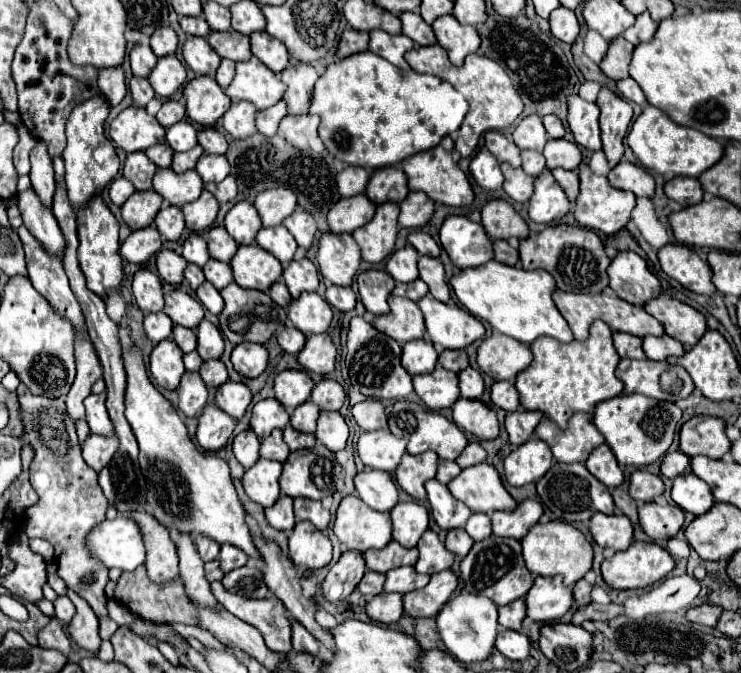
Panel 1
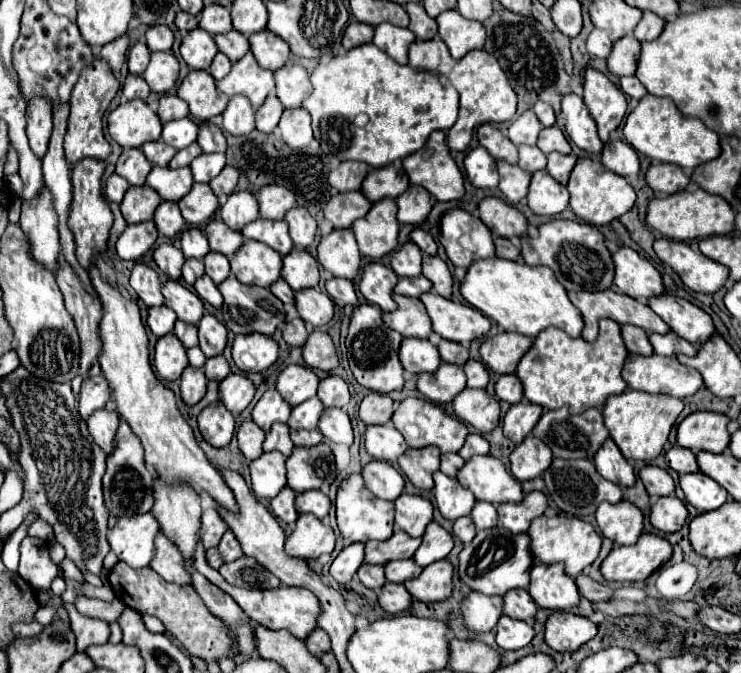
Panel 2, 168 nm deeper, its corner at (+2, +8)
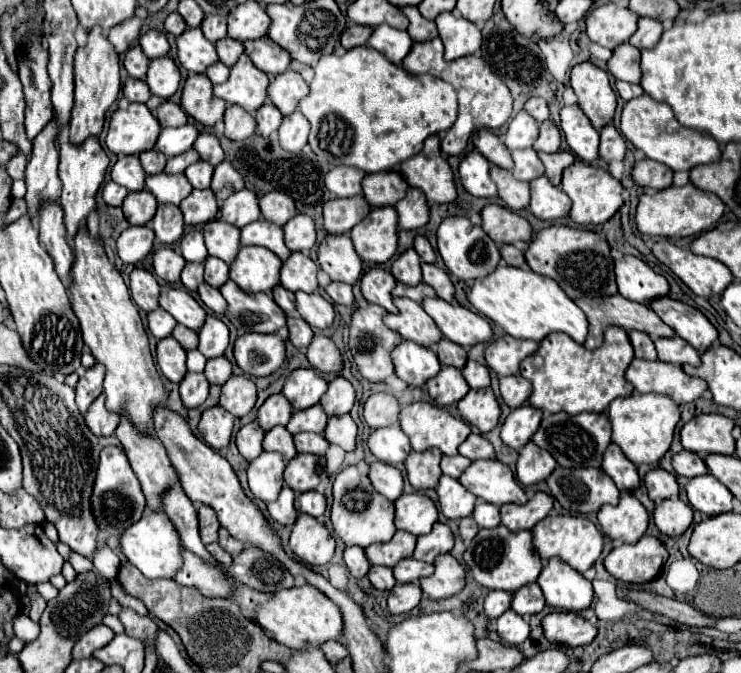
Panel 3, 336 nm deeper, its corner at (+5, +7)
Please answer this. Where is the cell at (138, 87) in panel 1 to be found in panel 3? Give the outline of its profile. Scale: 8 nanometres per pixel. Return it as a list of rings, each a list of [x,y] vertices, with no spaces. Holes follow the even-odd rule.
[[[126,79],[124,83],[124,89],[122,89],[122,95],[130,101],[130,103],[146,103],[150,99],[150,89],[144,81],[138,81],[138,79]]]

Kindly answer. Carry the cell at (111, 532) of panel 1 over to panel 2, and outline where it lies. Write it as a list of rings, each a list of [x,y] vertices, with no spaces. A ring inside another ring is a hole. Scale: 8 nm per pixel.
[[[153,514],[121,516],[107,532],[107,540],[115,556],[131,568],[145,568],[153,556],[153,538],[157,534],[157,520]]]

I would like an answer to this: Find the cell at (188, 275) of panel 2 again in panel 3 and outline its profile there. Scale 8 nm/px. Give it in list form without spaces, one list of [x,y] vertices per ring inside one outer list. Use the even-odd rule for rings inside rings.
[[[186,263],[184,271],[182,271],[182,285],[188,291],[196,291],[198,285],[204,281],[202,275],[204,275],[204,265],[202,263]]]

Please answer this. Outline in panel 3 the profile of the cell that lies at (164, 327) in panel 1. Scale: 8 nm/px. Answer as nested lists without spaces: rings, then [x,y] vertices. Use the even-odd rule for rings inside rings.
[[[156,309],[156,311],[148,313],[148,329],[156,339],[170,337],[172,329],[174,329],[174,317],[168,311]]]

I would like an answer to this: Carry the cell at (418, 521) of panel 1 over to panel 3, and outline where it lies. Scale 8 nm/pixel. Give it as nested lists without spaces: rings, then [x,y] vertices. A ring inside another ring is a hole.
[[[400,495],[396,501],[396,529],[412,535],[426,535],[438,521],[438,509],[426,495]]]

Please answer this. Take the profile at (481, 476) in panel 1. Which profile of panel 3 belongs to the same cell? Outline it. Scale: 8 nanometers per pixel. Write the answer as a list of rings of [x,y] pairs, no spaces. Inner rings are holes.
[[[498,459],[490,461],[472,461],[472,465],[458,479],[468,491],[472,491],[478,499],[506,505],[506,503],[526,503],[524,489],[516,483],[514,473],[508,465]]]

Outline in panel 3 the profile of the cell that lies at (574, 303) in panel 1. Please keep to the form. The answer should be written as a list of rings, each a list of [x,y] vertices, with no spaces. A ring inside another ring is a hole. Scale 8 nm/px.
[[[614,295],[614,297],[598,297],[598,299],[592,299],[592,297],[582,297],[582,299],[576,299],[576,305],[586,313],[588,317],[588,323],[590,323],[590,331],[588,331],[588,339],[584,343],[584,347],[588,349],[596,349],[600,347],[600,339],[604,337],[604,329],[610,327],[610,325],[618,325],[618,327],[624,327],[626,331],[642,331],[646,335],[650,335],[652,339],[660,339],[660,337],[672,337],[674,335],[674,329],[670,329],[652,309],[648,309],[646,305],[640,305],[640,303],[634,303],[634,301],[628,301],[624,299],[622,295]]]

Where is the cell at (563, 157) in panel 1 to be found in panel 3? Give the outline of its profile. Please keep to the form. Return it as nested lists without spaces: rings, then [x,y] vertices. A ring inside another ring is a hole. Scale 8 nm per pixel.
[[[552,119],[540,123],[540,137],[534,143],[534,149],[544,153],[556,153],[560,149],[560,129],[554,125]]]

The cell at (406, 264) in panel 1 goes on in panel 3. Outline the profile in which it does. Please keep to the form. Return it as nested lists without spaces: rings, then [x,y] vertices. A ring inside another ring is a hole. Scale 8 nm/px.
[[[414,249],[404,251],[394,263],[392,263],[392,275],[396,281],[404,285],[418,285],[422,281],[420,277],[420,257]]]

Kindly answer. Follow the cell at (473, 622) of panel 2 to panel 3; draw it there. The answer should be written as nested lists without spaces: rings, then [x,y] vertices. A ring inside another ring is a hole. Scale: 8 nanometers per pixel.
[[[490,591],[484,601],[484,611],[490,619],[498,619],[504,611],[510,609],[512,595],[508,591]]]

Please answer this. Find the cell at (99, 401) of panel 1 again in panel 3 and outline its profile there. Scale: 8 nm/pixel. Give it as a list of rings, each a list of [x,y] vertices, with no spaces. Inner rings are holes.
[[[96,363],[94,367],[86,369],[84,375],[80,377],[78,385],[76,385],[76,403],[80,413],[84,415],[90,407],[90,403],[102,393],[102,381],[104,381],[104,367],[100,363]]]

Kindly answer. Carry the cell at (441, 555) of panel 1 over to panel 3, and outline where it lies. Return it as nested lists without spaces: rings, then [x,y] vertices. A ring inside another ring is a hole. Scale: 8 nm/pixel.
[[[434,523],[432,531],[424,537],[418,537],[418,545],[414,551],[414,559],[434,563],[434,559],[442,553],[450,553],[454,547],[454,535],[448,525],[444,523]]]

